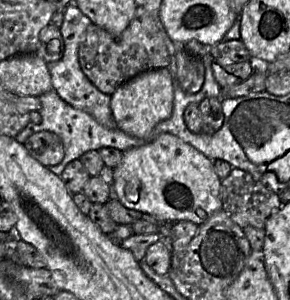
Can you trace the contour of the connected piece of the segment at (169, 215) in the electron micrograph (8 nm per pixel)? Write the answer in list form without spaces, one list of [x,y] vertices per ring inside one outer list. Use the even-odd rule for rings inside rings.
[[[162,133],[150,143],[122,152],[121,162],[114,168],[114,185],[118,201],[126,208],[150,214],[158,221],[191,221],[198,225],[222,210],[221,179],[214,170],[214,161],[179,137]]]

